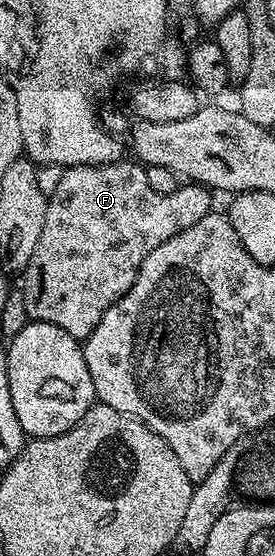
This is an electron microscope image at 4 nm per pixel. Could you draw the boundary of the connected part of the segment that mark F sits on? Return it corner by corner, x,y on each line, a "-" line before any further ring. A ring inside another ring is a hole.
131,162
78,165
77,167
69,167
62,173
62,181
58,181
58,189
54,189
54,193
48,196
46,221
42,224
42,237
38,237
38,246
34,249
34,257
30,257
27,269
22,272
24,311
28,314
29,320
58,325
58,329
66,329
66,333
70,333
70,337
74,337
78,341
87,339
90,333
94,333
94,325
98,325
98,321
102,321
102,313
106,313
106,309
110,309
110,305
114,305
114,301
118,301
130,289
130,285
134,285
142,261
146,261
146,257
150,253
154,253
154,249
158,249
158,245
170,241
170,237
182,233
182,229
186,229
190,225
198,225
198,221
202,221
202,217
213,214
212,198
214,195
209,188
188,181
178,186
172,193
158,193
154,189
150,189
149,182
146,181
145,168
139,162

